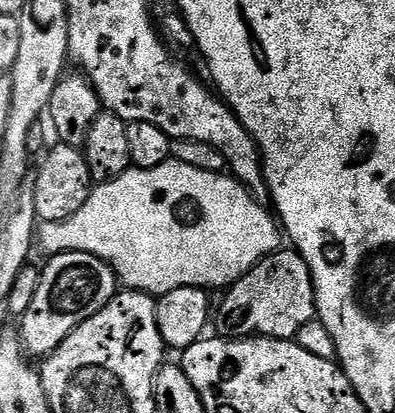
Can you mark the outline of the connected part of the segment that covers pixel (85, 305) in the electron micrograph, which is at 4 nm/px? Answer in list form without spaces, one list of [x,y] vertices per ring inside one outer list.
[[[70,251],[50,256],[46,262],[47,268],[44,266],[39,276],[37,293],[21,317],[23,345],[31,357],[51,355],[77,325],[97,314],[117,294],[114,269],[93,253]]]

